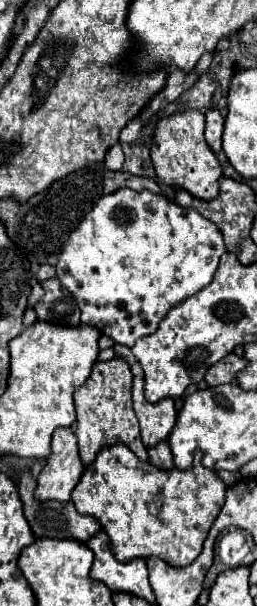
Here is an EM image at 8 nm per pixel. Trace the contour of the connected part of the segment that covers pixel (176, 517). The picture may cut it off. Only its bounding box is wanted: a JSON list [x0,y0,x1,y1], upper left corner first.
[72,444,227,566]

